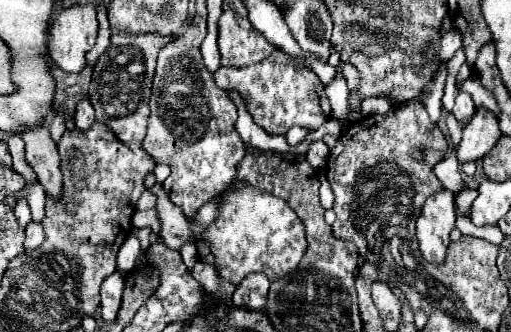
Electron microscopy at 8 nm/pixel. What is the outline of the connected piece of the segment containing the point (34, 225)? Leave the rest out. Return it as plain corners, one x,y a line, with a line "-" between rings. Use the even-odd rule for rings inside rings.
31,220
25,228
27,232
27,238
25,238
25,250
31,250
31,248
37,248
43,240
45,240
45,228
41,222
35,222

